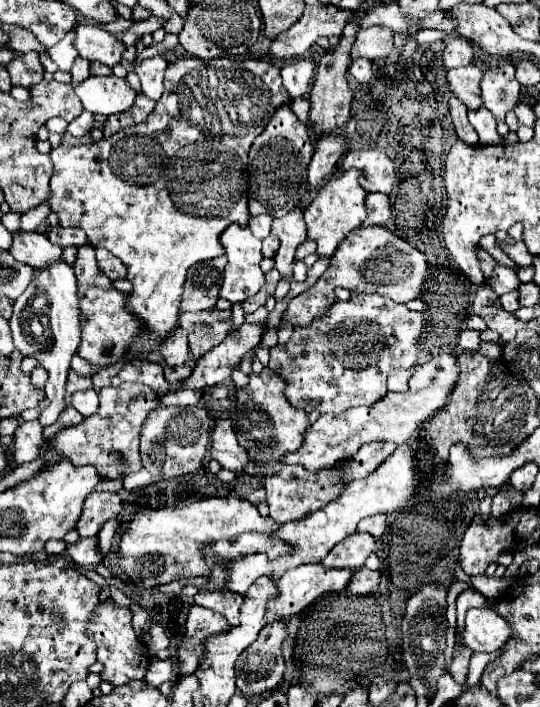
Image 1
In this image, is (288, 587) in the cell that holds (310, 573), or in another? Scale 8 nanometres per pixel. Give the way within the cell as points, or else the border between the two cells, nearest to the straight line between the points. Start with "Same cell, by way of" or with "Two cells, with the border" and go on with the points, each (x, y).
Same cell, by way of (299, 577)

